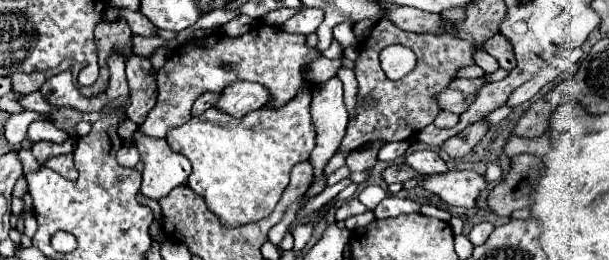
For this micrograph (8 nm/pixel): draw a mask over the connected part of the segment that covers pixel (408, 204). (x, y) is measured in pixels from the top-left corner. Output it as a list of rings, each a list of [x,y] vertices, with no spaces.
[[[386,197],[378,203],[378,207],[374,209],[376,219],[388,219],[388,217],[398,217],[402,213],[418,213],[420,211],[420,203],[412,201],[412,199],[400,199],[400,197]]]

